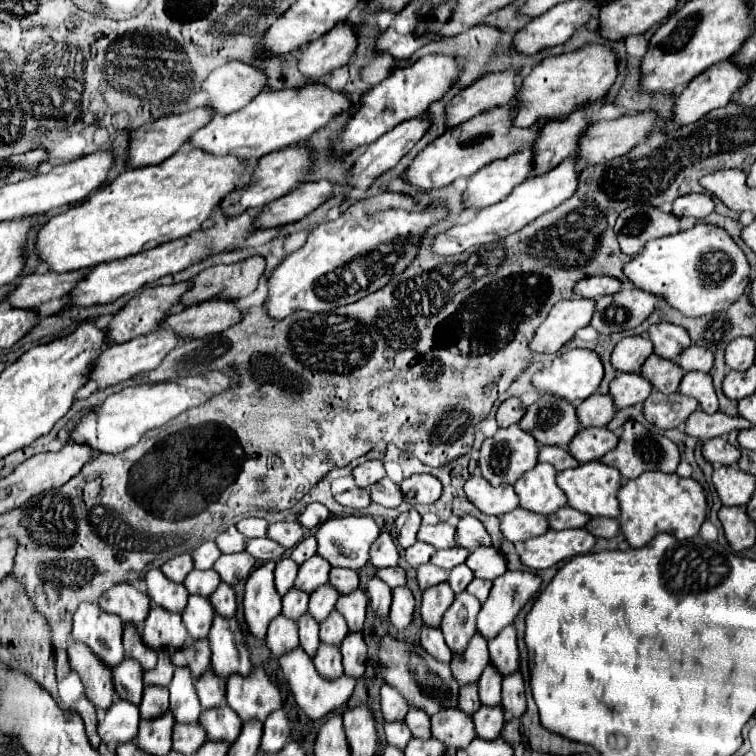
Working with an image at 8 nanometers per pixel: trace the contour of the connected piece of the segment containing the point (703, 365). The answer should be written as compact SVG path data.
M691 344L679 358L679 366L685 372L691 372L691 370L709 372L713 368L713 362L715 362L713 352L707 350L707 348L699 348L697 344Z

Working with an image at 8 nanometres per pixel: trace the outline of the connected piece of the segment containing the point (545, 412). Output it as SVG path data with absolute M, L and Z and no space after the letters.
M543 392L541 398L527 408L525 416L521 418L521 428L533 434L543 446L553 444L567 448L581 424L575 404L567 404L567 400L559 400L559 396Z

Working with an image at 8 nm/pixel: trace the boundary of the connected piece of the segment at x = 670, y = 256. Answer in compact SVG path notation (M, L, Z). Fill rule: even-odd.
M695 224L689 230L651 240L631 262L625 264L625 276L645 292L667 300L685 316L703 316L729 308L745 294L749 286L749 262L729 232L715 224Z

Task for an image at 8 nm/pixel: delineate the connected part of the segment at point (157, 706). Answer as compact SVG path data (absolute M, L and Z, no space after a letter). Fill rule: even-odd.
M147 686L143 692L143 700L139 704L141 710L141 718L151 720L157 718L161 714L165 714L169 710L169 692L167 688L159 688L159 686Z

